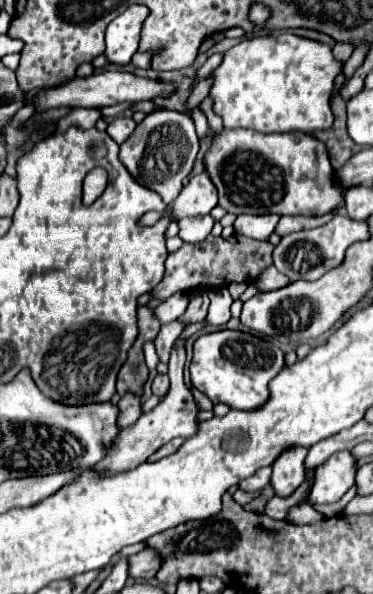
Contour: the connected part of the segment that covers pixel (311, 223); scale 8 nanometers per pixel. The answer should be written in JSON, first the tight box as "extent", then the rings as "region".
{"extent":[275,207,341,237],"region":[[[337,207],[337,209],[335,209],[333,213],[329,213],[329,215],[319,215],[319,217],[301,217],[301,215],[291,217],[291,215],[285,215],[285,217],[281,217],[281,221],[279,221],[279,225],[277,225],[275,233],[279,233],[279,235],[283,237],[283,235],[293,233],[293,231],[301,231],[301,229],[313,229],[313,227],[325,225],[325,223],[327,223],[331,217],[335,217],[335,215],[339,213],[339,209],[341,209],[341,207]]]}

